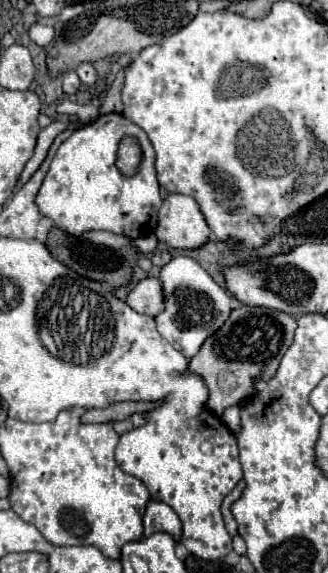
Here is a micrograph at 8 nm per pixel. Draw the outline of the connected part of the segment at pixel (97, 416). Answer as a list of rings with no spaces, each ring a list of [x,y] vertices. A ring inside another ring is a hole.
[[[117,402],[105,410],[99,408],[91,408],[81,416],[83,424],[91,424],[91,422],[117,422],[117,420],[125,420],[135,412],[149,412],[153,408],[157,408],[161,402]]]

